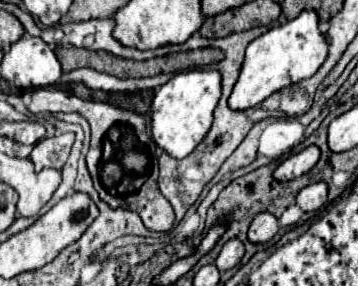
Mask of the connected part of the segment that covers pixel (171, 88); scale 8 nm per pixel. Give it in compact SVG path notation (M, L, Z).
M191 69L177 73L165 85L161 85L153 97L151 107L151 135L165 153L175 159L185 159L209 133L213 123L213 111L221 99L221 73L211 69Z

